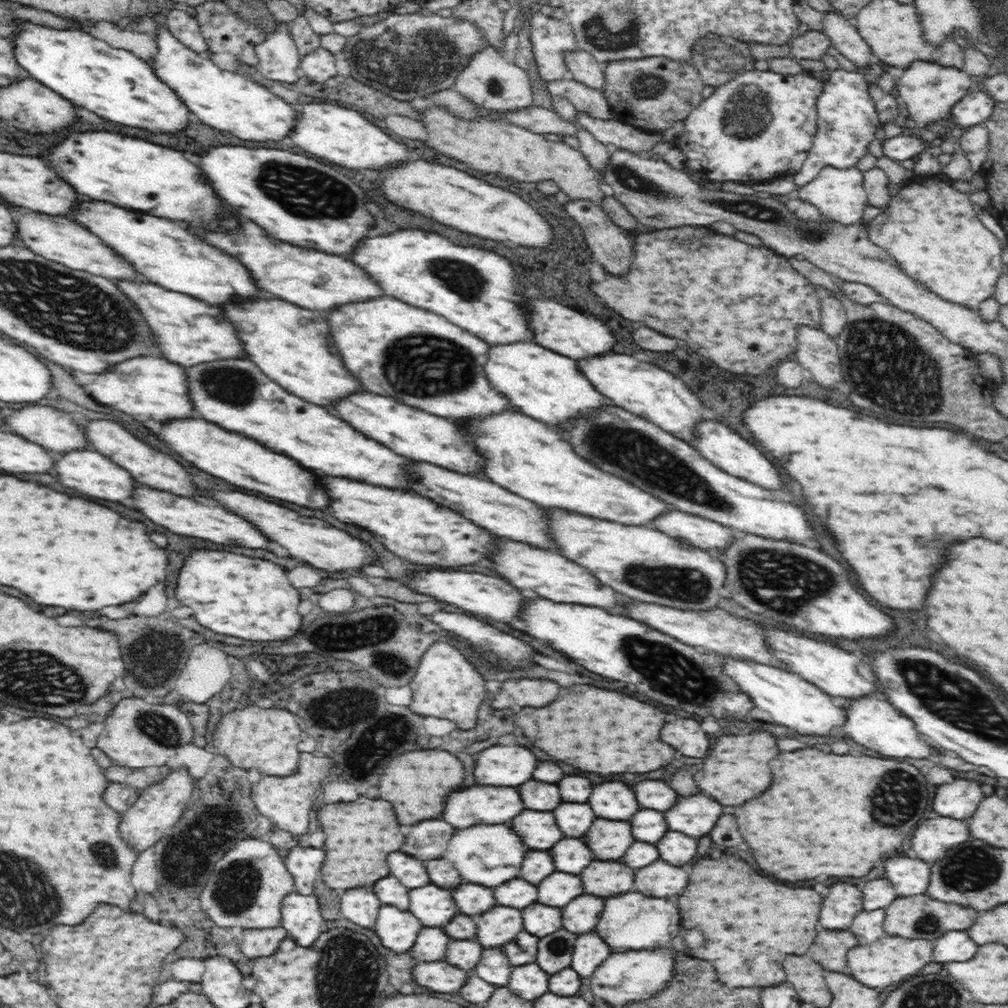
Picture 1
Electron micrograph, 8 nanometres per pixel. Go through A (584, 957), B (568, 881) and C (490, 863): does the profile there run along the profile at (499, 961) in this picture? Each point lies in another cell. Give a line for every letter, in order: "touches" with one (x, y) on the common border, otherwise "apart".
A: apart
B: apart
C: apart

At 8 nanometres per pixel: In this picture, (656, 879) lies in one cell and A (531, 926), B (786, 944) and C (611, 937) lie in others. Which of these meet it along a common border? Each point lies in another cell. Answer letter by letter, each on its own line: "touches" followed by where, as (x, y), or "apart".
A: apart
B: touches (685, 887)
C: touches (652, 896)

